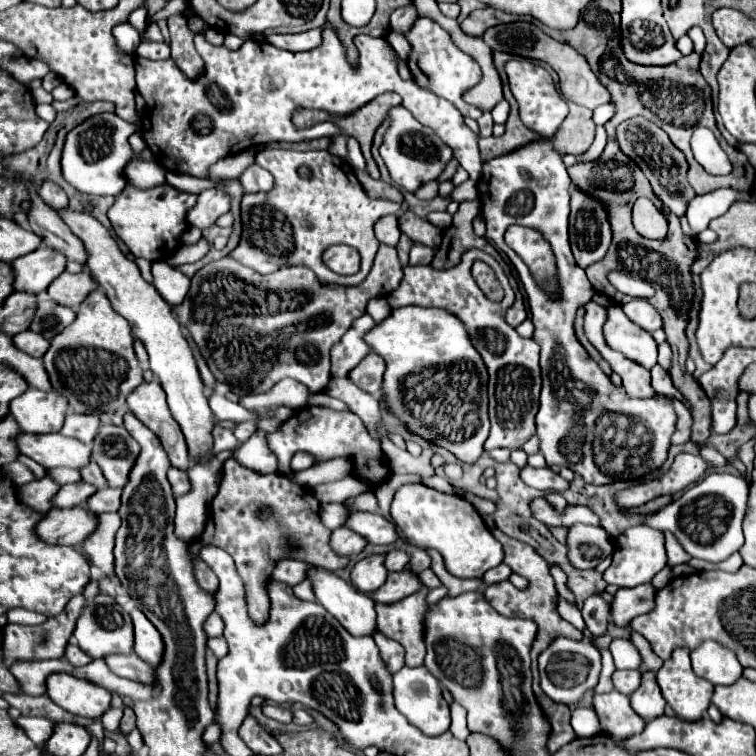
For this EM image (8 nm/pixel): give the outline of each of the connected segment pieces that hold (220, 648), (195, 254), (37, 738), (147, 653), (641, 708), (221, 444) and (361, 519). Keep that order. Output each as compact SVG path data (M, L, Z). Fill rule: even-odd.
M218 637L218 639L214 639L214 641L208 641L208 647L214 651L216 659L222 659L222 657L228 655L228 645L226 645L224 637Z
M200 239L196 245L182 245L168 257L168 263L172 267L182 265L182 263L194 263L194 261L202 259L208 253L208 249L210 249L210 245L204 239Z
M20 716L16 719L16 723L22 727L22 731L26 733L26 737L30 737L40 750L42 750L40 747L52 735L54 729L54 723L42 717Z
M134 609L130 615L132 615L132 621L134 621L134 633L136 633L134 653L154 667L160 665L162 659L164 659L164 639L162 639L162 635L146 619L146 615L140 609Z
M648 671L642 675L642 685L638 687L638 693L634 693L634 697L630 697L630 703L632 703L632 709L640 717L644 717L644 721L664 715L666 701L658 689L654 673Z
M214 427L212 439L214 439L214 443L212 443L214 455L218 455L220 451L232 451L238 447L238 439L234 437L230 427Z
M352 511L344 527L358 533L372 545L388 545L398 539L398 533L390 521L386 521L380 513L366 513L366 511Z

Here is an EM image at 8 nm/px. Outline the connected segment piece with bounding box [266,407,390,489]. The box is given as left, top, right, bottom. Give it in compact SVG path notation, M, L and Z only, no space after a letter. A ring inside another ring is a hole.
M302 407L296 409L274 433L266 433L268 447L278 457L278 467L282 473L290 473L288 465L290 459L302 451L310 453L314 457L314 465L320 465L324 461L346 457L352 461L354 475L364 481L370 489L380 487L380 483L386 483L390 479L390 465L384 457L384 451L380 449L380 443L368 433L362 419L354 413L342 413L328 407Z

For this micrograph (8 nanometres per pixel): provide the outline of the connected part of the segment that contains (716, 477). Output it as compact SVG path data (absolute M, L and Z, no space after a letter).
M710 473L692 489L684 491L678 499L662 507L658 513L648 517L646 525L662 533L670 531L690 557L720 563L744 545L742 517L746 513L748 481L730 473Z

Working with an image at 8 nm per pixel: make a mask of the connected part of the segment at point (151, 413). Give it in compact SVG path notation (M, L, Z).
M158 381L142 383L128 395L128 409L148 427L152 429L170 459L170 465L182 471L190 469L190 455L186 441L182 437L182 431L178 429L178 423L172 419L170 409L166 405L164 389Z

